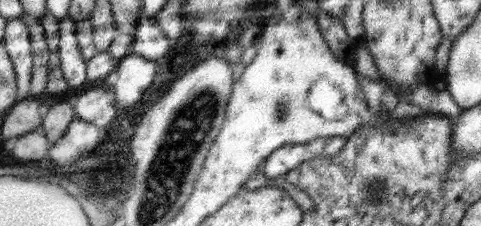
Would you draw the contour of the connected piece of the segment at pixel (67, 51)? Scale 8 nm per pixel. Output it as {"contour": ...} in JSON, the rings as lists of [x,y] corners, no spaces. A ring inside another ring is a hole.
{"contour":[[[66,17],[59,20],[60,66],[69,87],[80,87],[87,81],[87,67],[77,42],[77,22]]]}

